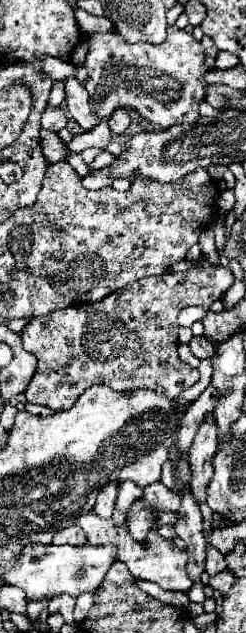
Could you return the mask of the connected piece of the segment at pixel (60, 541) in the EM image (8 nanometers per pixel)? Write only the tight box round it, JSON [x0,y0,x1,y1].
[53,527,85,545]

